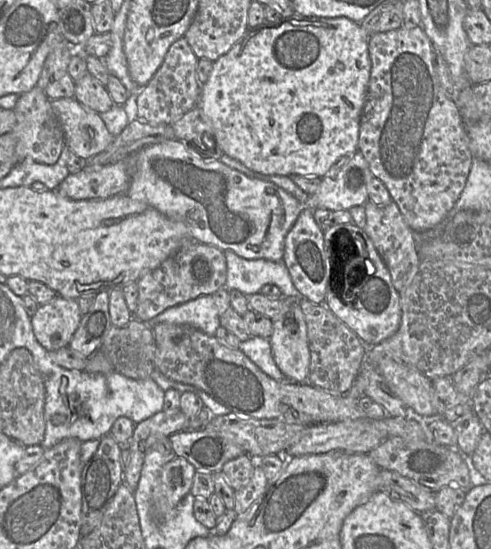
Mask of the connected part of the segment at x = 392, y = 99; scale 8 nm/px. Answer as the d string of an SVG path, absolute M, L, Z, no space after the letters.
M402 25L396 30L375 33L368 38L368 49L371 59L371 71L367 95L360 119L358 152L360 152L366 160L372 174L387 188L392 201L397 204L408 227L413 232L426 231L438 225L446 217L465 187L472 161L474 159L469 148L469 138L466 127L462 121L455 101L446 95L438 81L435 70L435 51L432 47L431 41L421 26L407 28Z

